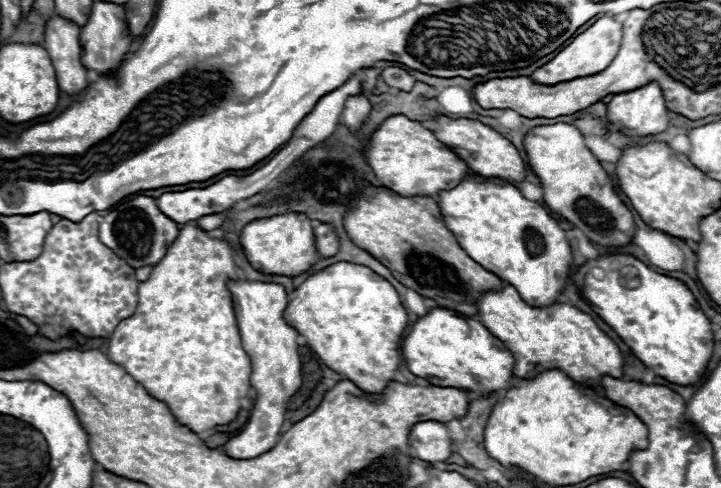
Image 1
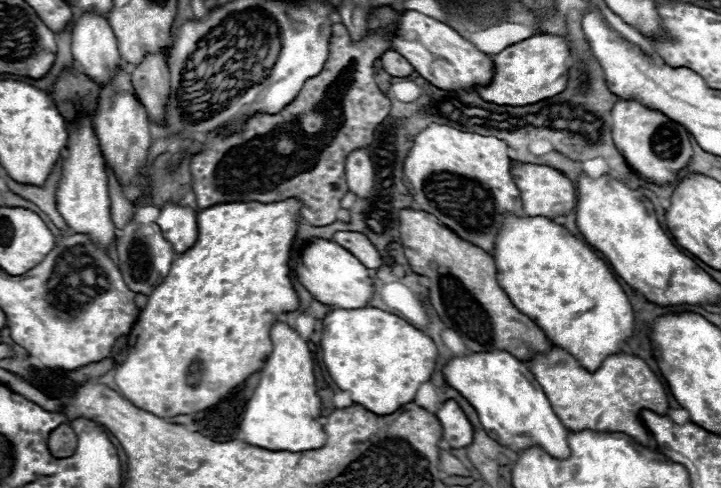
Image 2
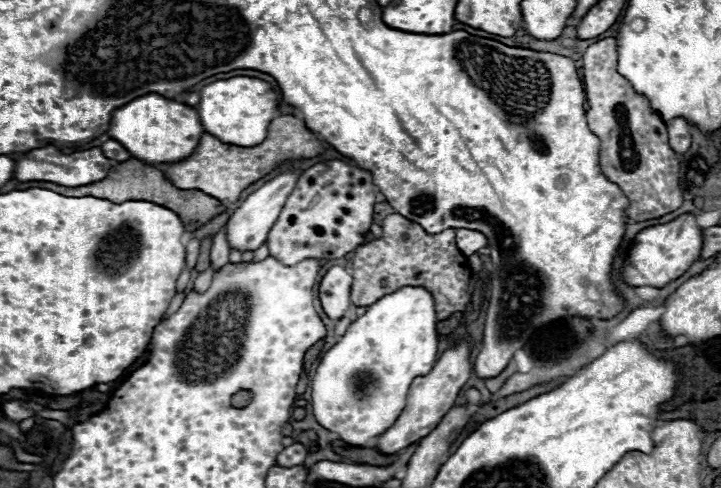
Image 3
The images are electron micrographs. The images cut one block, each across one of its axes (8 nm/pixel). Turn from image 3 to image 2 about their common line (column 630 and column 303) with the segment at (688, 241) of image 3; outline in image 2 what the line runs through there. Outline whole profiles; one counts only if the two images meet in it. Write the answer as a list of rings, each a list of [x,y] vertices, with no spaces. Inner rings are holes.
[[[312,238],[304,246],[300,260],[296,262],[294,272],[300,280],[300,284],[322,304],[344,306],[344,308],[366,306],[372,298],[372,292],[374,292],[368,268],[358,258],[354,258],[346,248],[342,248],[330,240]]]

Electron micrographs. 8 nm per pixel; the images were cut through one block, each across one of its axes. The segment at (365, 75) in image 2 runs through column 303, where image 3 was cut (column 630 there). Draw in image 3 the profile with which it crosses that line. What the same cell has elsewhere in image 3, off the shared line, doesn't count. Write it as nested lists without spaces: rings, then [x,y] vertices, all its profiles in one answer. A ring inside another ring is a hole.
[[[604,38],[596,44],[592,44],[586,54],[584,54],[584,88],[586,88],[586,98],[588,98],[588,126],[590,130],[602,140],[602,150],[600,150],[600,166],[604,176],[618,184],[620,190],[628,196],[630,200],[630,208],[626,210],[628,220],[632,222],[644,222],[644,220],[652,220],[652,218],[660,218],[664,214],[670,214],[674,210],[678,210],[682,206],[682,190],[680,190],[680,178],[678,178],[678,170],[680,170],[680,162],[676,160],[674,150],[670,150],[668,144],[668,132],[666,132],[666,124],[662,122],[662,118],[658,114],[654,114],[650,110],[650,104],[646,102],[646,98],[642,98],[640,94],[636,94],[630,84],[626,82],[626,78],[622,78],[616,72],[616,40],[614,38]]]

